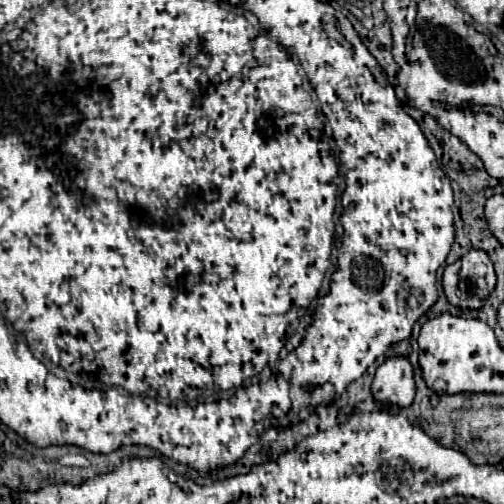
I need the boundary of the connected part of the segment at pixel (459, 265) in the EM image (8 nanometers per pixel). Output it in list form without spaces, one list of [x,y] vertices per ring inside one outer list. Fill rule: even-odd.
[[[481,249],[467,251],[443,271],[443,289],[449,303],[461,309],[479,309],[495,289],[495,271]]]

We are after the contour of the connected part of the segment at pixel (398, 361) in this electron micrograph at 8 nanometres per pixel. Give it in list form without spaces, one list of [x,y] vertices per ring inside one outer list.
[[[391,357],[387,359],[375,373],[371,385],[375,401],[381,403],[397,403],[401,407],[409,405],[415,397],[415,381],[413,381],[413,365],[407,357]]]

